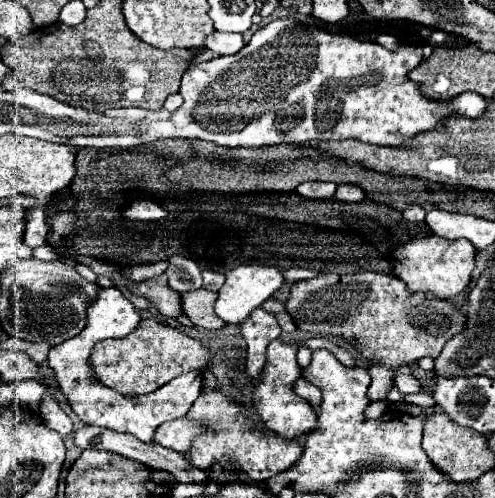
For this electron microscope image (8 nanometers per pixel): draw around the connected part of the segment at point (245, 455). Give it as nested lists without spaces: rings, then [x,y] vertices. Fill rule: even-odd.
[[[203,390],[191,406],[191,410],[187,412],[187,416],[201,420],[209,426],[205,434],[193,440],[193,446],[187,452],[191,464],[201,470],[211,468],[213,464],[221,464],[223,468],[245,472],[255,482],[263,482],[291,468],[301,458],[301,448],[295,440],[285,440],[281,436],[261,436],[251,428],[245,410],[233,404],[227,396],[223,396],[217,390]]]

